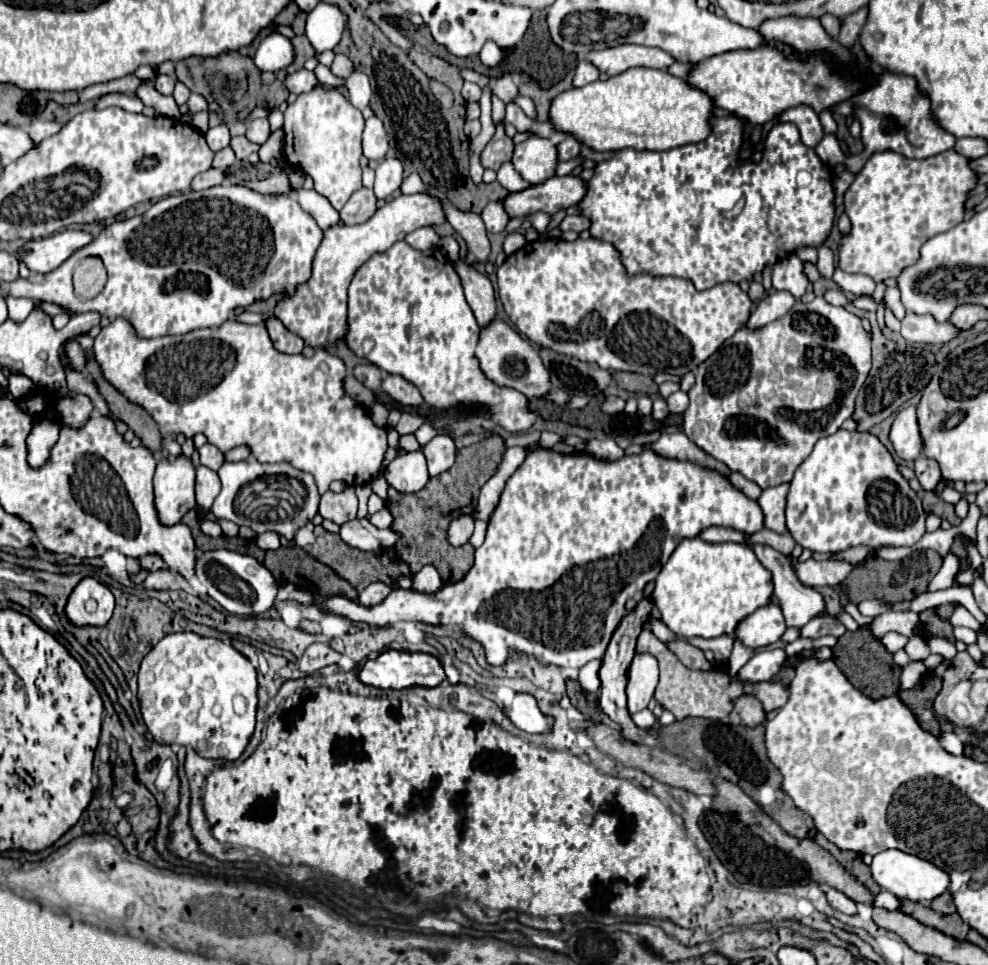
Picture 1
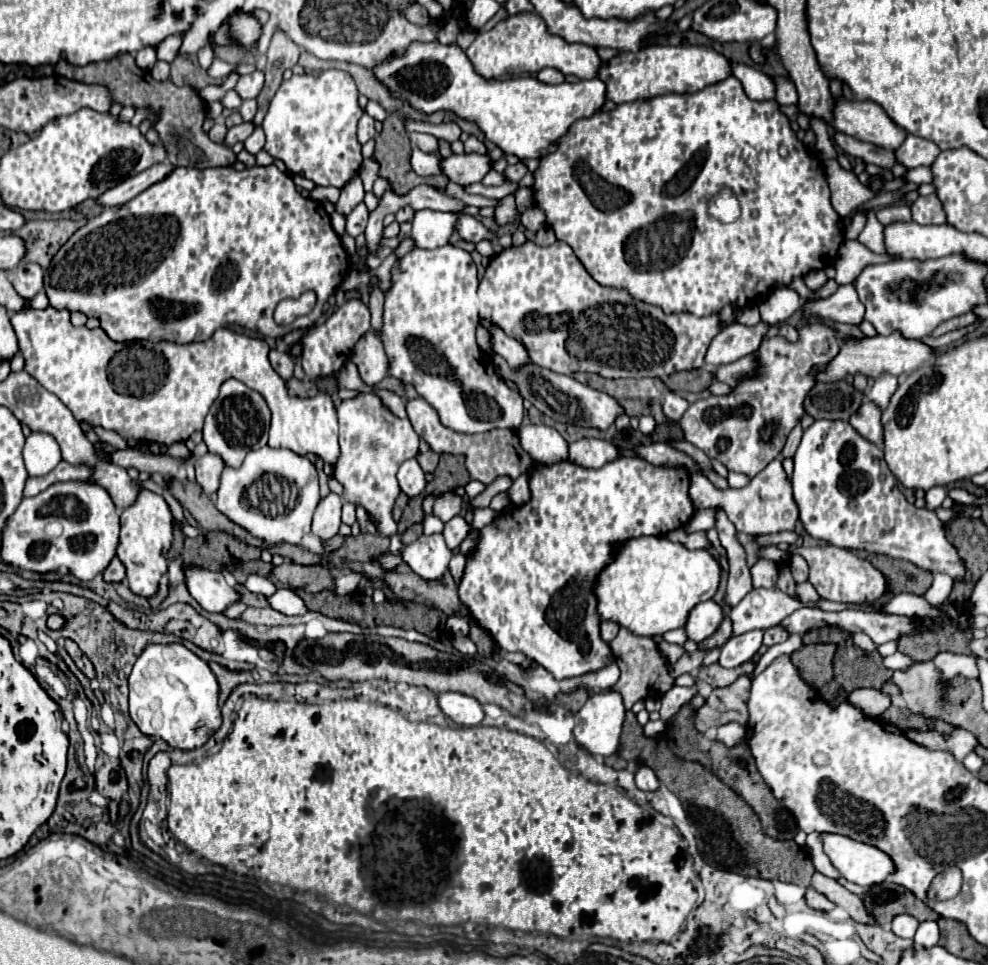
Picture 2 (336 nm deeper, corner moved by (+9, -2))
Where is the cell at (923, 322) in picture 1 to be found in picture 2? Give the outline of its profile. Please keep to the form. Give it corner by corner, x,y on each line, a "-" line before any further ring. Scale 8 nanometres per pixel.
852,284
838,286
838,292
826,300
806,302
804,304
804,318
814,320
834,320
852,326
860,326
864,322
864,304
858,298
858,292

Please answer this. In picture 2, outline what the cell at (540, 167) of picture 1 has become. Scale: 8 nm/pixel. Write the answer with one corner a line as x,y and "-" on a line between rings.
452,154
442,160
442,170
452,182
468,186
482,182
482,178
492,170
492,164
494,160
488,154

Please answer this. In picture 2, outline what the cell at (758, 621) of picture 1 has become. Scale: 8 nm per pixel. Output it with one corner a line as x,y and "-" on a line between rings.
700,602
690,612
690,622
686,624
686,634
694,642
702,642
710,638
714,632
720,630
720,624
724,622
726,612
718,602

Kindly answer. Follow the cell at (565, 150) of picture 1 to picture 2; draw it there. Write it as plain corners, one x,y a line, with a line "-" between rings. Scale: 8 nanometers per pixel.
518,162
518,164
506,168
506,176
508,176
510,182
518,182
518,180
522,180
522,178
526,176
526,172
528,172
528,168
526,168
524,162

